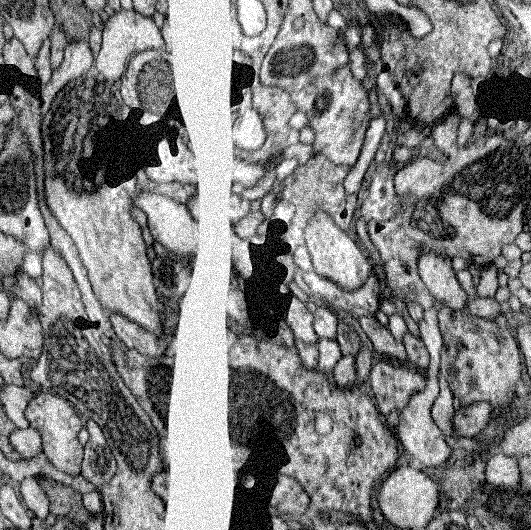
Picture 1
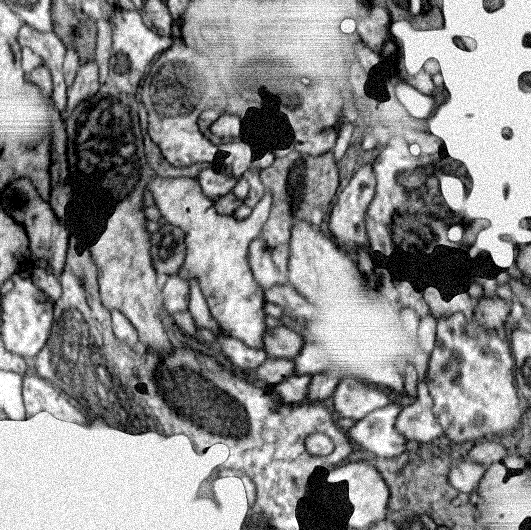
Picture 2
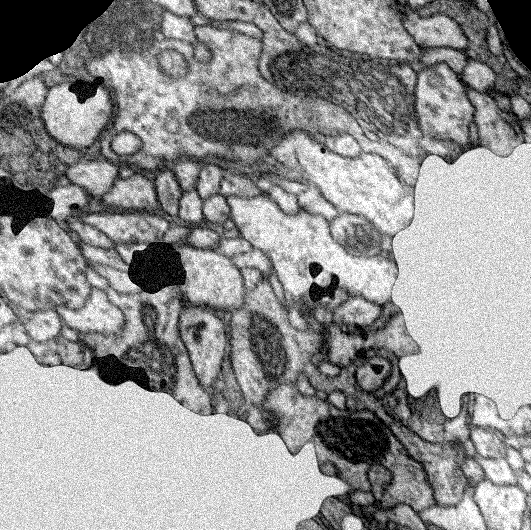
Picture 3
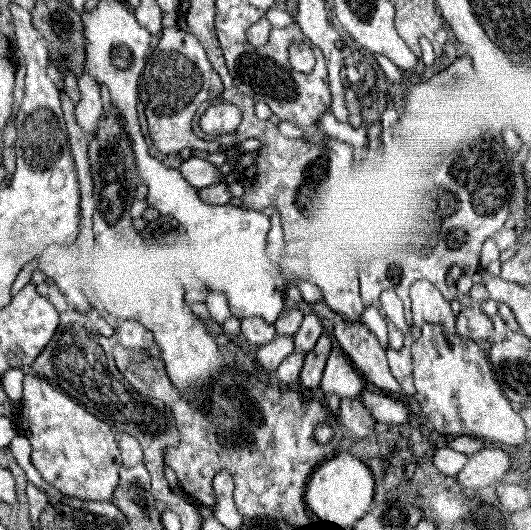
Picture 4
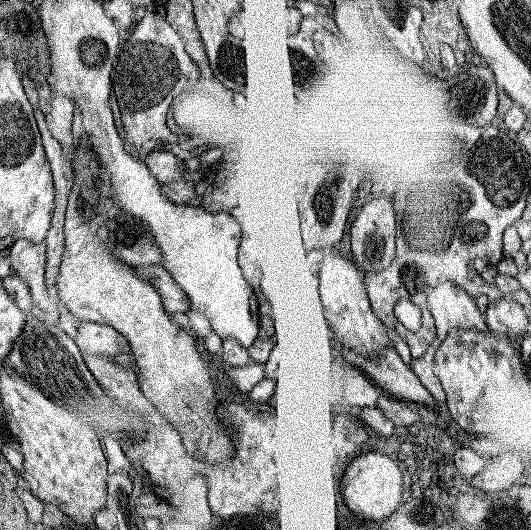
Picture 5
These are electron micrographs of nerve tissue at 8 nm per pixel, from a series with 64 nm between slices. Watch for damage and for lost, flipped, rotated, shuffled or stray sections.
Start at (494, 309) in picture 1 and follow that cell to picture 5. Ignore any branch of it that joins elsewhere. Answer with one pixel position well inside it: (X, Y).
(508, 318)

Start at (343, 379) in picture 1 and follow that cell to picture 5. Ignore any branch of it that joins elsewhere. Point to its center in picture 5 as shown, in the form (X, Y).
(261, 393)

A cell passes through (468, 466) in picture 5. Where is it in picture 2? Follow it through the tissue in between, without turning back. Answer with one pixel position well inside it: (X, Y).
(466, 476)

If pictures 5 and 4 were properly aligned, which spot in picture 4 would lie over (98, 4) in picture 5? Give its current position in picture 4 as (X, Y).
(125, 10)

